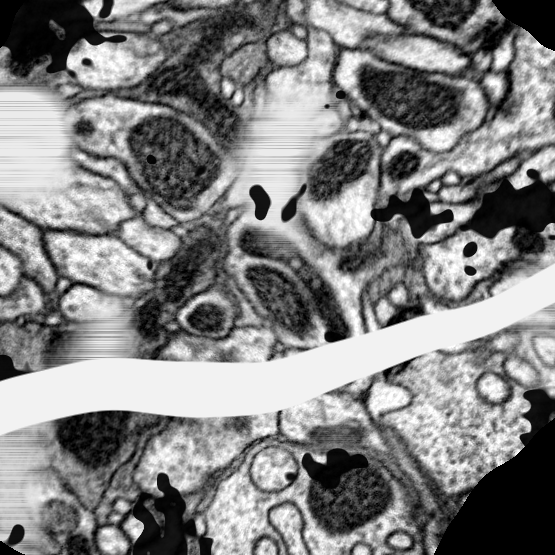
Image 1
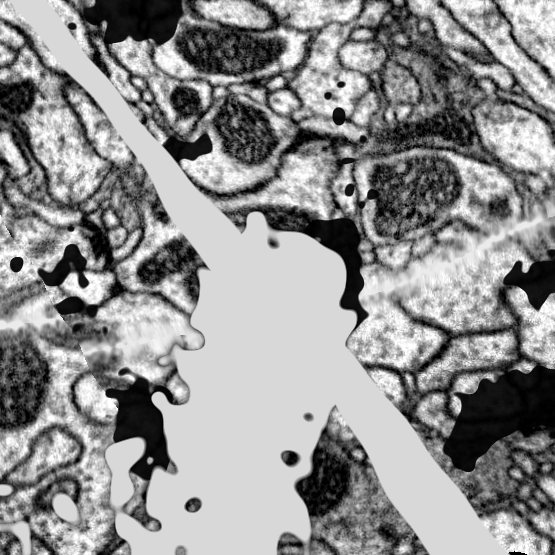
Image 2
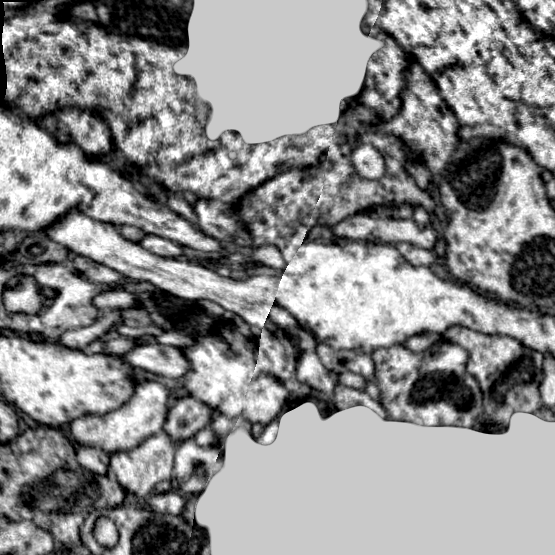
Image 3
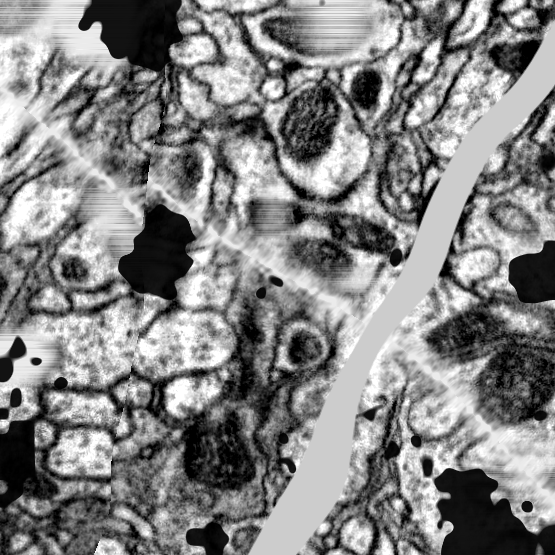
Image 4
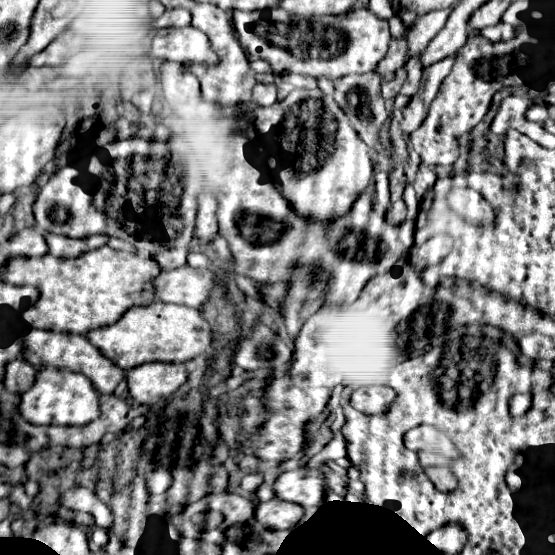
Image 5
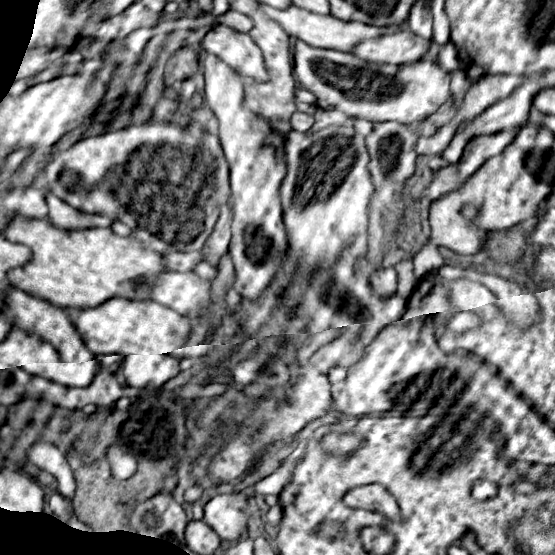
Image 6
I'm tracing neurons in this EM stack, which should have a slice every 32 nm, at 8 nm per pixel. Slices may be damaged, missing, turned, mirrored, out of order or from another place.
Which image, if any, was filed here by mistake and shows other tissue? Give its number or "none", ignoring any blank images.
3

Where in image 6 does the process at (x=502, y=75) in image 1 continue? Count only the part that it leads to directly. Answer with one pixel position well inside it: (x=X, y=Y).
(x=447, y=57)

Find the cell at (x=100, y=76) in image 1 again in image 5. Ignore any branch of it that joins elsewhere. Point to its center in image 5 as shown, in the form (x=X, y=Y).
(x=12, y=158)

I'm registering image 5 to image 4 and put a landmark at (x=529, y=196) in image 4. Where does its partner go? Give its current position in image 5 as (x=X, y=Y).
(x=483, y=181)

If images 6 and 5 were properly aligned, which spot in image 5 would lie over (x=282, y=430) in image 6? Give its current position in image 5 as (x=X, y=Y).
(x=313, y=403)

